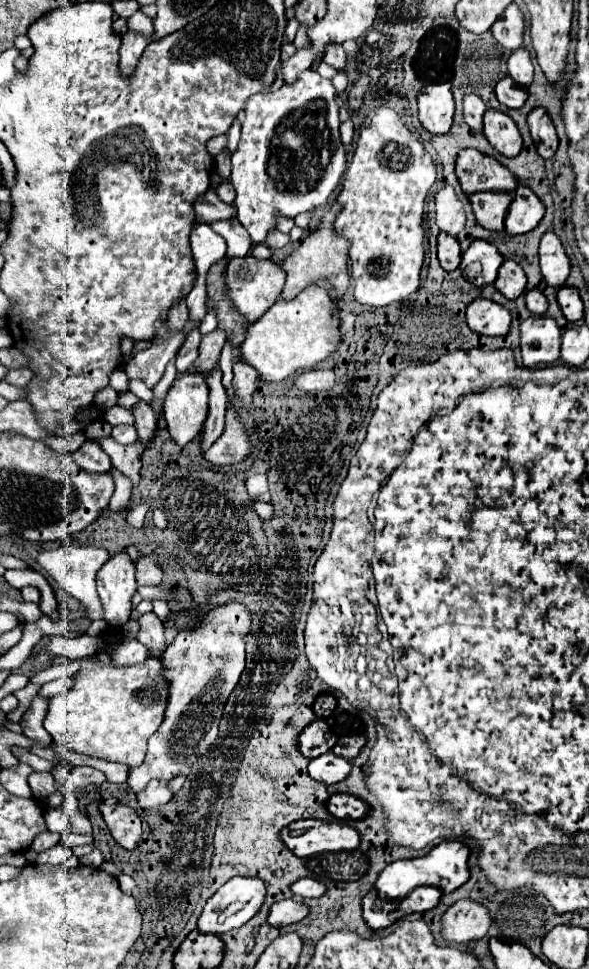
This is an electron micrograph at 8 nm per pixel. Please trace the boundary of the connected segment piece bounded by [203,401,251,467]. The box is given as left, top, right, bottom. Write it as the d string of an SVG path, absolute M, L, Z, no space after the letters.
M229 401L227 403L227 415L225 415L225 433L221 439L203 455L203 459L209 465L237 465L243 459L247 459L251 453L251 441L243 427L243 421L239 419L237 407Z

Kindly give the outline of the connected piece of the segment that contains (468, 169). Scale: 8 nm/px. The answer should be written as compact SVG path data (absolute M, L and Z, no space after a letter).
M463 149L457 157L457 177L467 195L477 191L507 191L519 187L519 179L497 159L477 149Z

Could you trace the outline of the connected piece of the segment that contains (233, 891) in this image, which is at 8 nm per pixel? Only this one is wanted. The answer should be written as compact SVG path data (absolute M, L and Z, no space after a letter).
M233 877L223 887L219 887L217 893L205 903L203 913L199 917L199 923L197 923L199 931L223 935L223 933L227 933L231 929L237 929L237 927L245 925L261 909L263 901L265 901L265 895L267 895L267 885L265 885L263 879L257 879L257 877Z

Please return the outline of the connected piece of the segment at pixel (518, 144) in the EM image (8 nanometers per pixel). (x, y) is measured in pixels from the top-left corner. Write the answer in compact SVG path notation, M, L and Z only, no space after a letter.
M487 109L483 133L489 139L489 143L505 157L519 155L519 151L523 147L523 137L521 137L517 123L509 115L505 115L497 109Z

